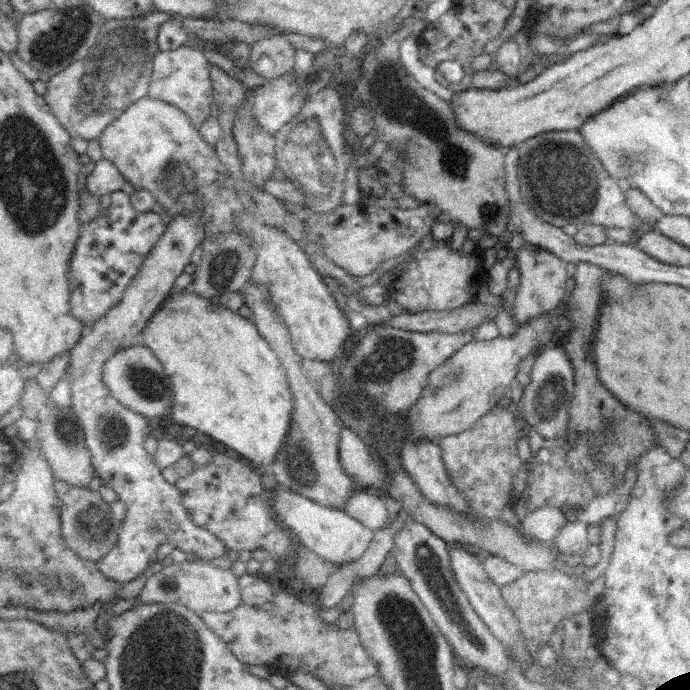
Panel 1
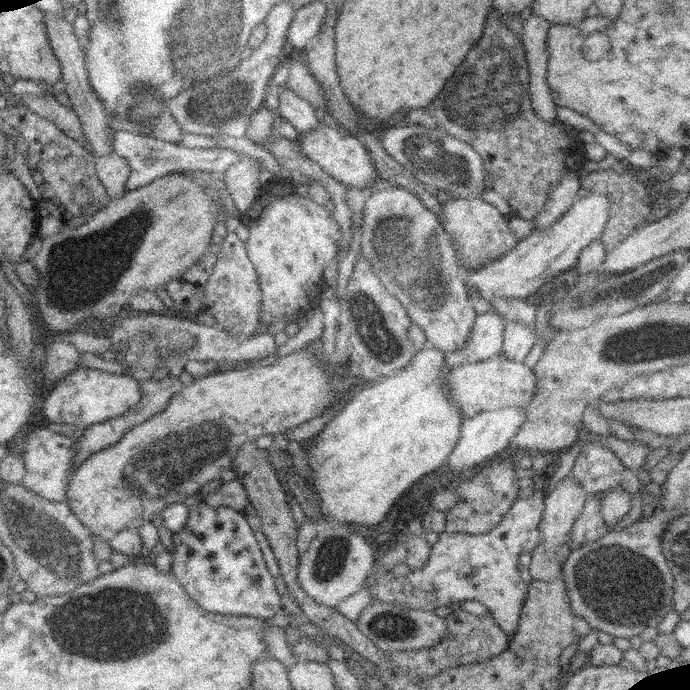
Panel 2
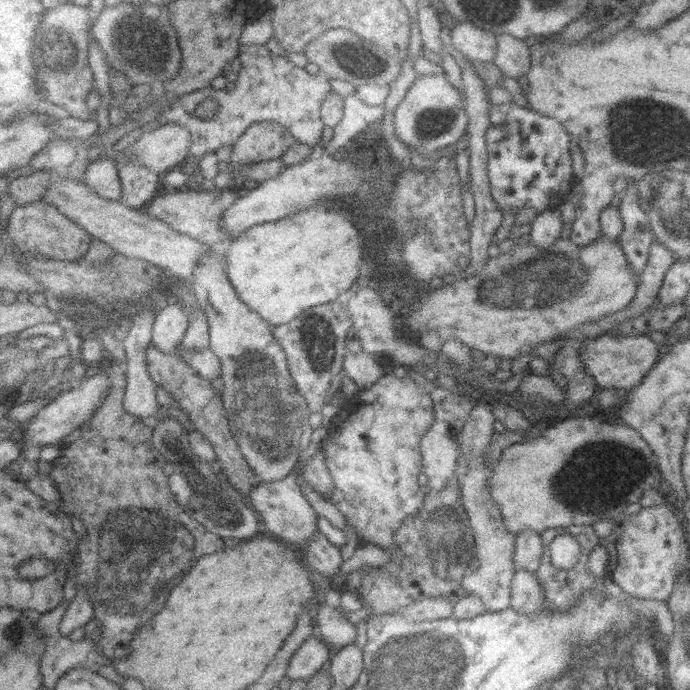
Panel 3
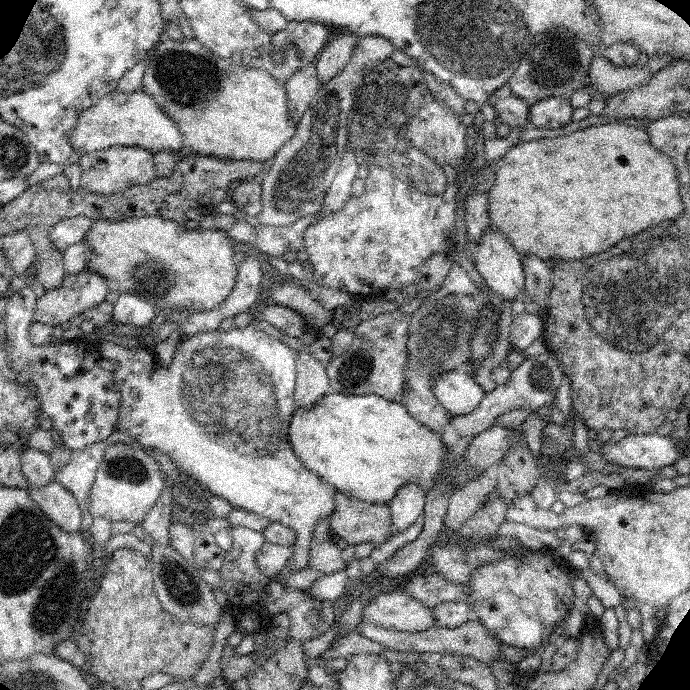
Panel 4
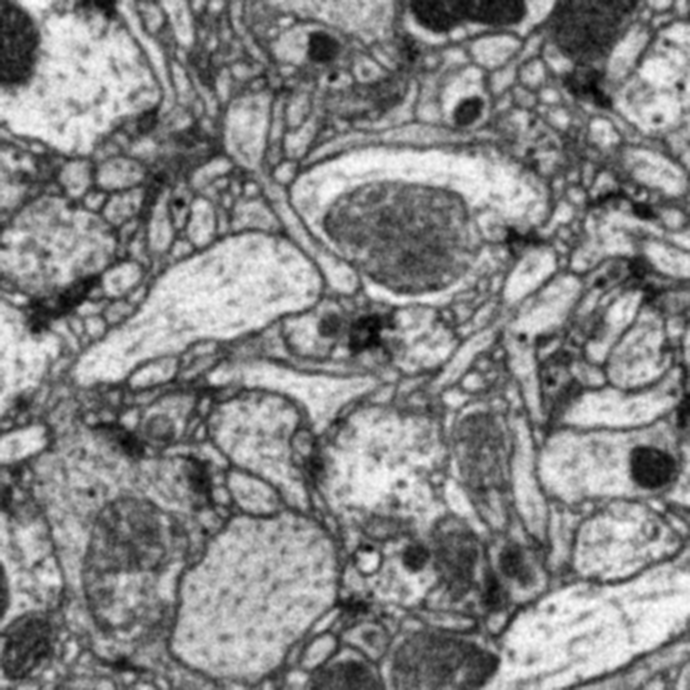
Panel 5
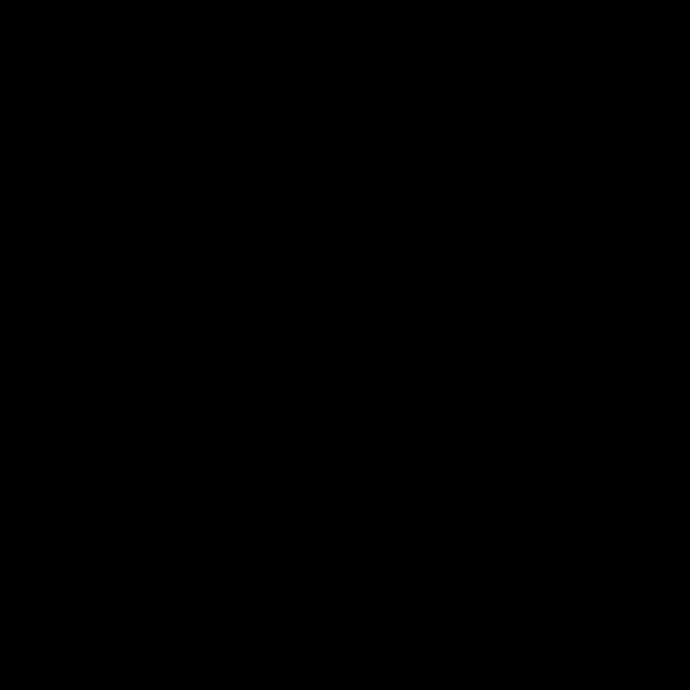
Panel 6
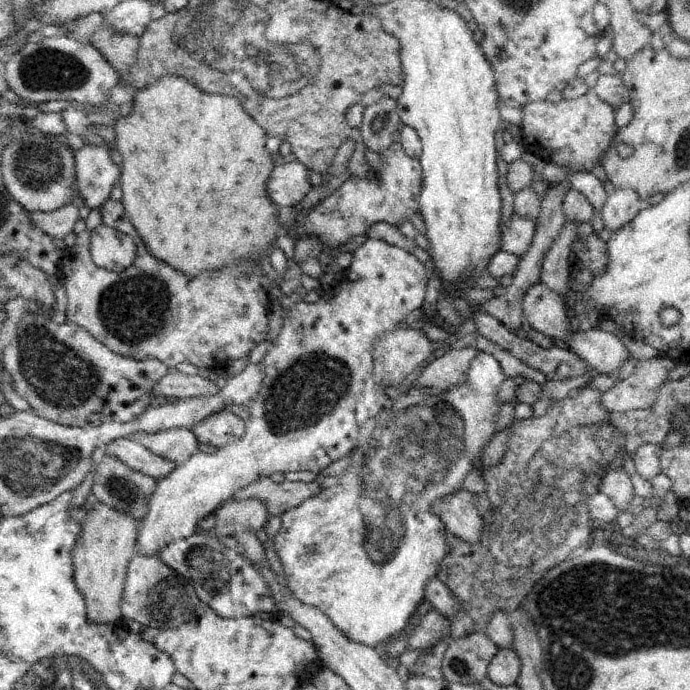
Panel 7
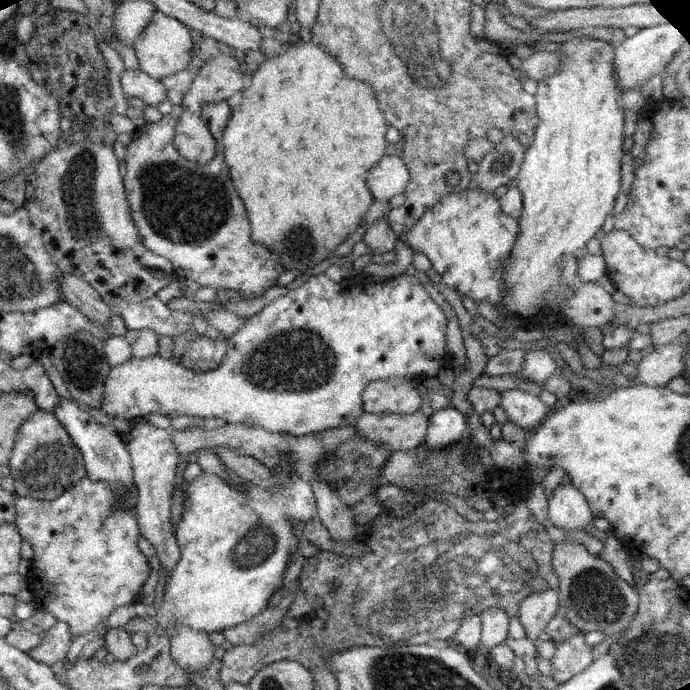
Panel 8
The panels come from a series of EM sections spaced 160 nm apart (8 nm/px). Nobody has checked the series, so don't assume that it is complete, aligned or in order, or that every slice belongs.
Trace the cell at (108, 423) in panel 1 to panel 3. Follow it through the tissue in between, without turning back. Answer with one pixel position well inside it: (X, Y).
(270, 90)

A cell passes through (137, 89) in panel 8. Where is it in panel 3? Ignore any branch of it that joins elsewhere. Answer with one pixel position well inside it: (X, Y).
(333, 627)

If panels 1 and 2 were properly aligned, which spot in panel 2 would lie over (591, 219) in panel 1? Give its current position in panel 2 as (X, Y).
(268, 80)

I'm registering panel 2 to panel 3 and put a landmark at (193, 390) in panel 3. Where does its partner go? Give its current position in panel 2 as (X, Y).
(480, 263)

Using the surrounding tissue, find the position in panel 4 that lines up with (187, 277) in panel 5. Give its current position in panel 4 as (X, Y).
(434, 492)

